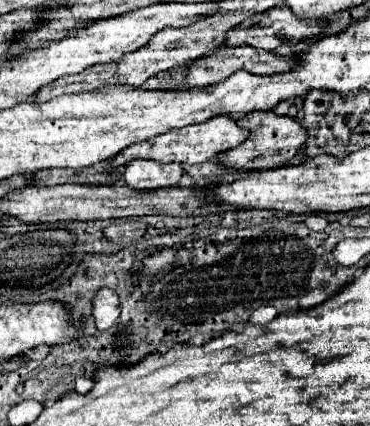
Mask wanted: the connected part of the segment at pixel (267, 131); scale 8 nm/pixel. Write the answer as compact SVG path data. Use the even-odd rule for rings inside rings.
M258 111L258 113L244 115L238 121L238 125L246 127L250 131L250 135L236 149L222 153L222 165L224 167L246 169L246 171L280 167L280 165L286 165L300 151L300 147L306 143L306 133L302 131L300 121L294 117L288 117L288 115L276 115L274 111L266 111L266 113Z

